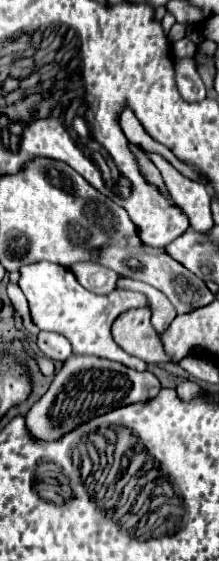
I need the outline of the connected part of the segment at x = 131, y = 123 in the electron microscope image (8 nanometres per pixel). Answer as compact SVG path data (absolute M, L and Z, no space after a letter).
M122 109L122 115L120 115L120 127L122 127L122 131L124 131L124 135L126 135L126 139L128 139L130 143L134 143L134 145L142 147L144 151L160 153L160 155L164 155L168 161L172 161L172 159L174 159L174 153L172 153L170 149L166 149L164 145L156 143L150 135L146 135L146 133L144 133L142 125L138 123L136 115L134 115L130 109Z

